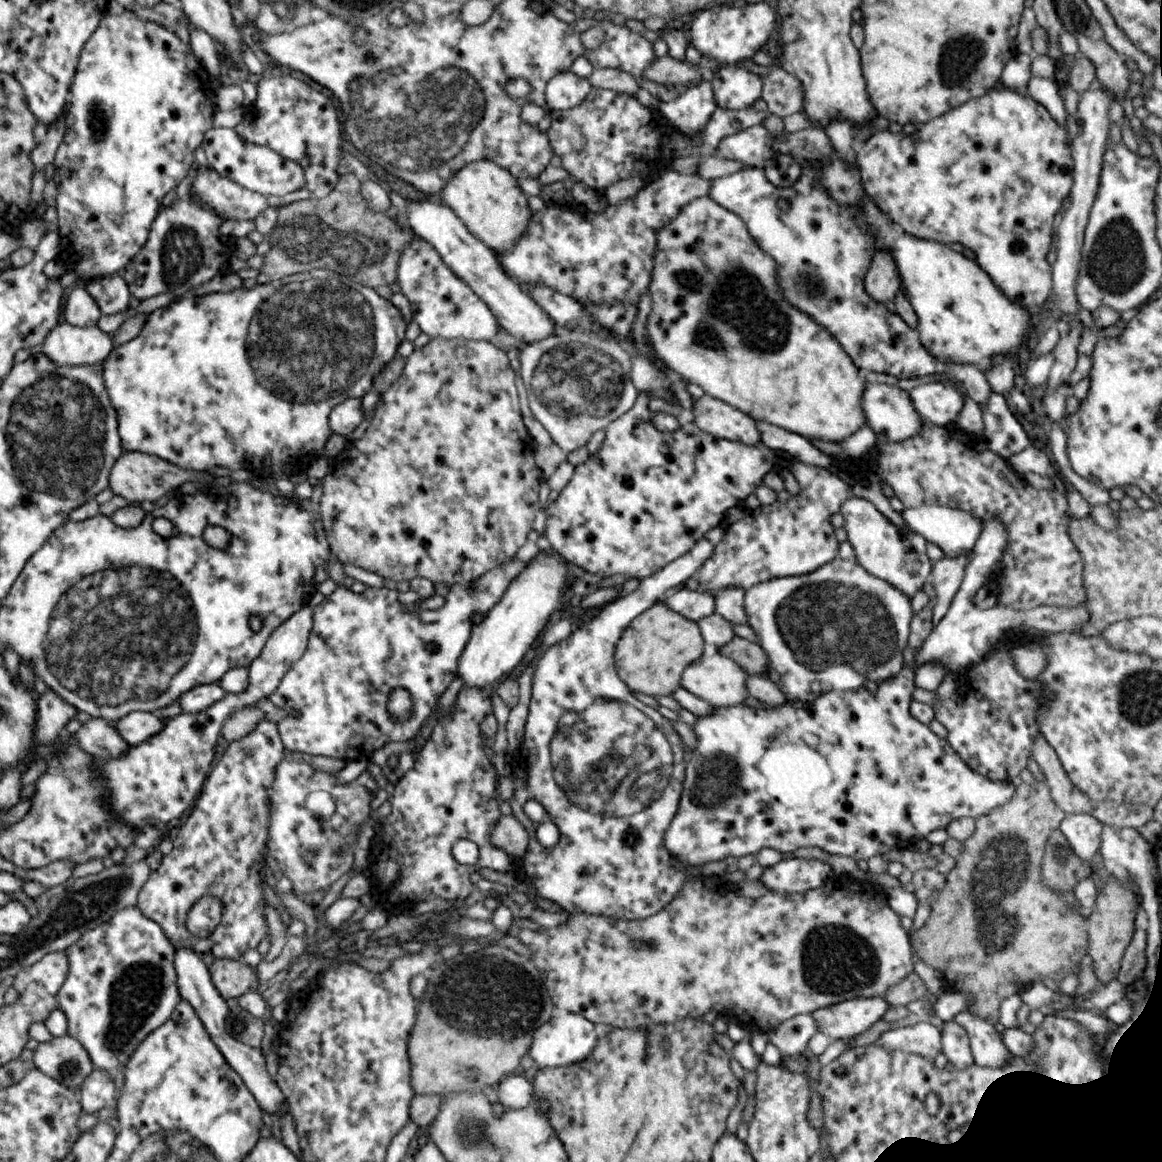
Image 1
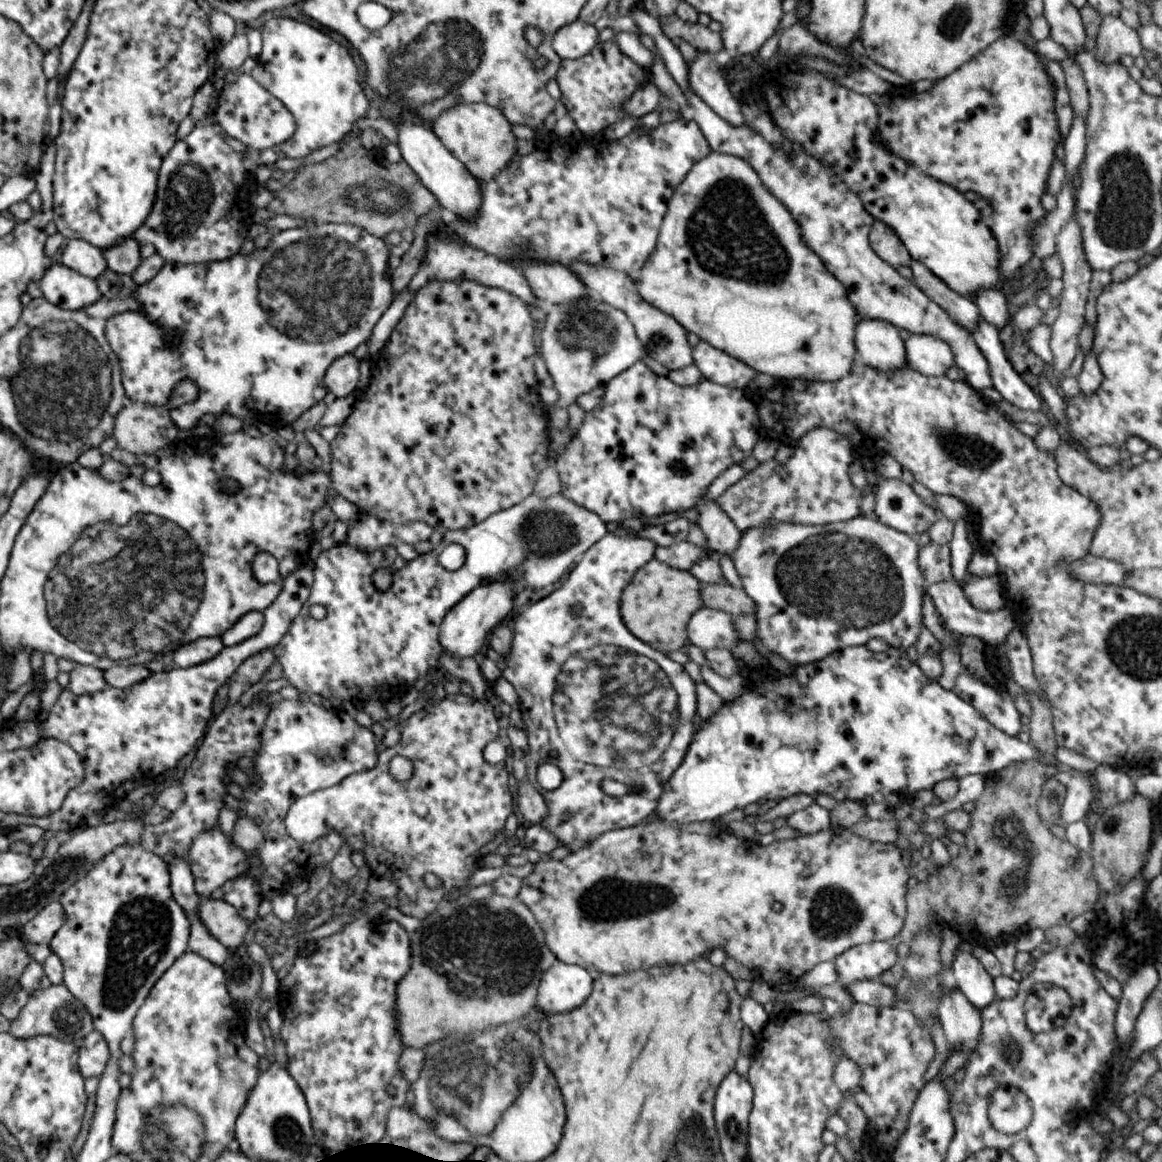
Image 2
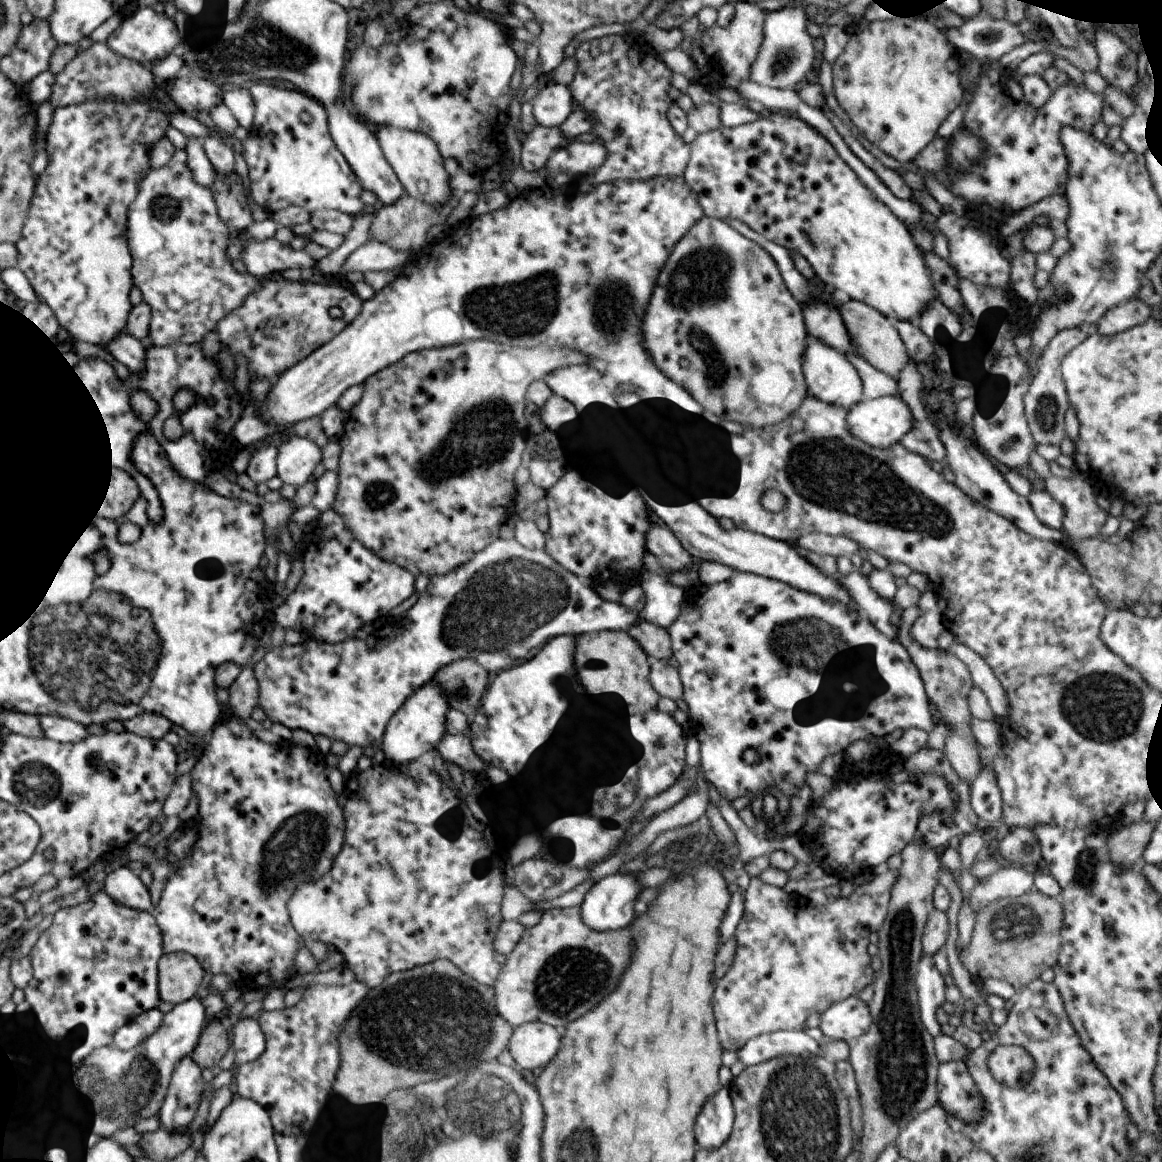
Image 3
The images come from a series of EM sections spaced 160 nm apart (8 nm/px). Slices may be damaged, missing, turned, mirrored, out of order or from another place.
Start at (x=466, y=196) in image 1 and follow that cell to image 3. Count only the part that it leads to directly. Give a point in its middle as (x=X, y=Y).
(x=416, y=159)

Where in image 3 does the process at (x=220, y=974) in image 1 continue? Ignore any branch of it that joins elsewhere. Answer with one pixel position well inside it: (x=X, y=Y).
(x=180, y=975)

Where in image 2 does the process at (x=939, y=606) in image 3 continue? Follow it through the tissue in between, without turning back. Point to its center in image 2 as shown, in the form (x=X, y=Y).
(x=959, y=617)

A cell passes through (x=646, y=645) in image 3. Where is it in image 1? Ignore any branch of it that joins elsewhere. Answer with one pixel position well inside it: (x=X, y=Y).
(x=749, y=655)

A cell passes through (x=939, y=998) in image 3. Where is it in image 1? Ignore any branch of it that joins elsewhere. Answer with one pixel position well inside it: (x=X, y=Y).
(x=989, y=1050)

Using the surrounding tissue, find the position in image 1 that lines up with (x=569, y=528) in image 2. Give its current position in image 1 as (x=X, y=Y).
(x=560, y=576)

